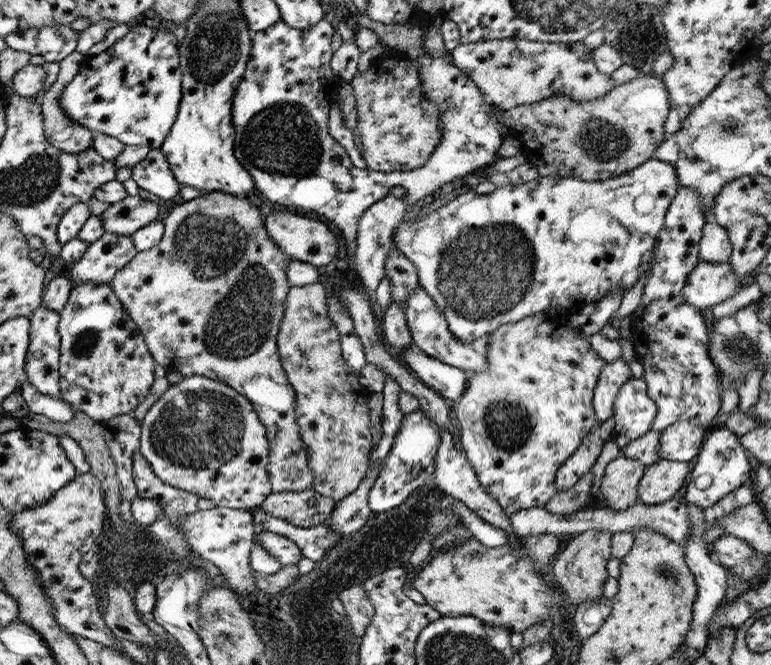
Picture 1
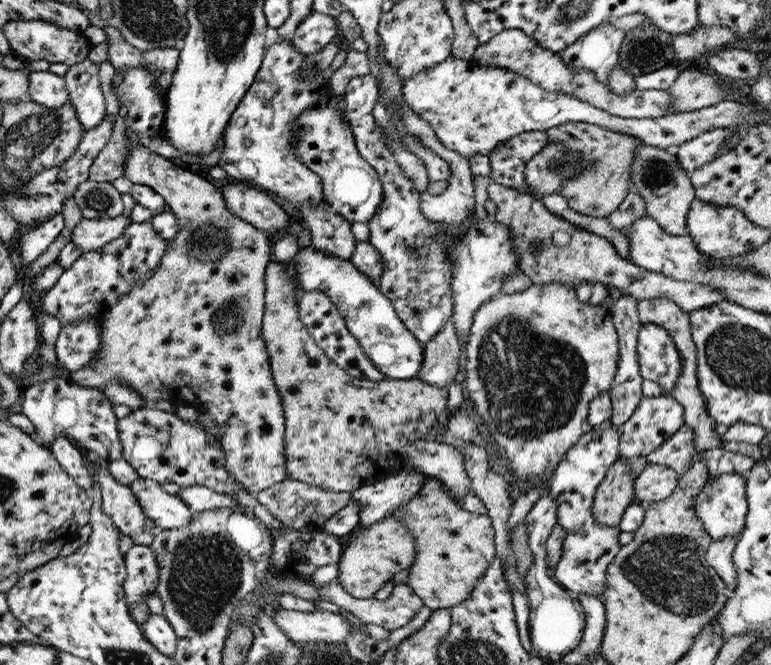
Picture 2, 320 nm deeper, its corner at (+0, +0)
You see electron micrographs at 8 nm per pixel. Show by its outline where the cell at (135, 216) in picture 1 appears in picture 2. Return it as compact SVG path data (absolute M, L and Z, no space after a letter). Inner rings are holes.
M122 213L113 218L81 219L71 231L70 242L82 252L102 248L110 240L117 238L124 228L131 223Z

